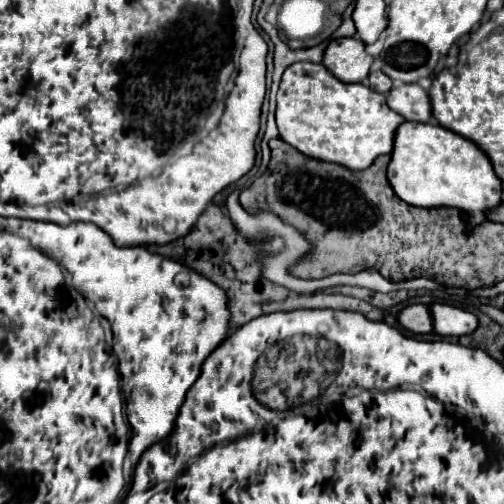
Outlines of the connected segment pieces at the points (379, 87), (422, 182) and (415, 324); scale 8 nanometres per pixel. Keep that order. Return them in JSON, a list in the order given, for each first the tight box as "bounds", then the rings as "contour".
[{"bounds":[368,71,392,93],"contour":[[[374,71],[368,75],[368,83],[378,93],[388,93],[392,89],[392,79],[388,79],[382,71]]]},{"bounds":[388,121,502,223],"contour":[[[404,121],[394,135],[388,181],[394,193],[416,207],[456,207],[468,213],[470,223],[484,223],[484,213],[502,201],[502,181],[492,169],[490,159],[478,145],[432,123]]]},{"bounds":[396,305,432,335],"contour":[[[408,305],[398,313],[396,319],[404,329],[416,335],[424,335],[432,331],[432,315],[426,305]]]}]

